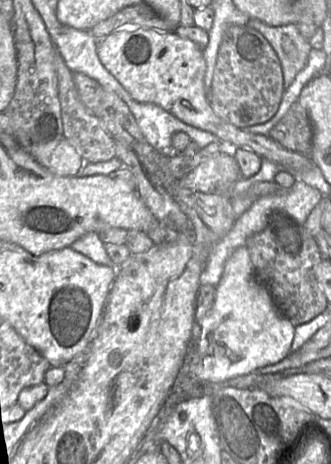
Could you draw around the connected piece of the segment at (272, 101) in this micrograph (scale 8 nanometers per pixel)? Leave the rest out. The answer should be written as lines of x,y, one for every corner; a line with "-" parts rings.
248,25
229,26
223,35
210,87
214,113
238,128
263,124
279,110
285,90
281,62
270,42

